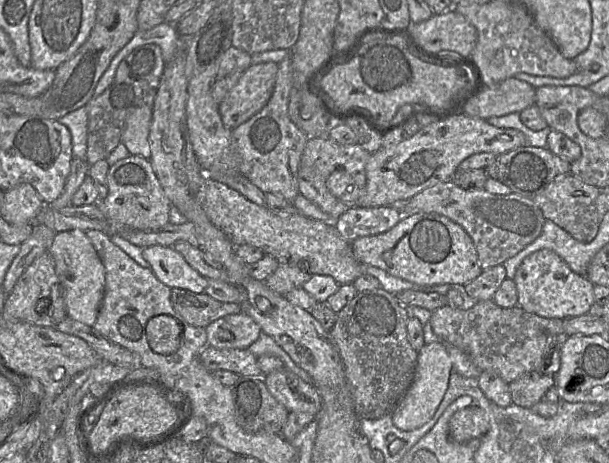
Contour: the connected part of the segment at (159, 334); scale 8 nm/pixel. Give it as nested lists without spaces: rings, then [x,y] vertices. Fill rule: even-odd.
[[[157,315],[146,323],[146,336],[151,349],[161,355],[176,352],[182,342],[182,325],[170,315]]]

